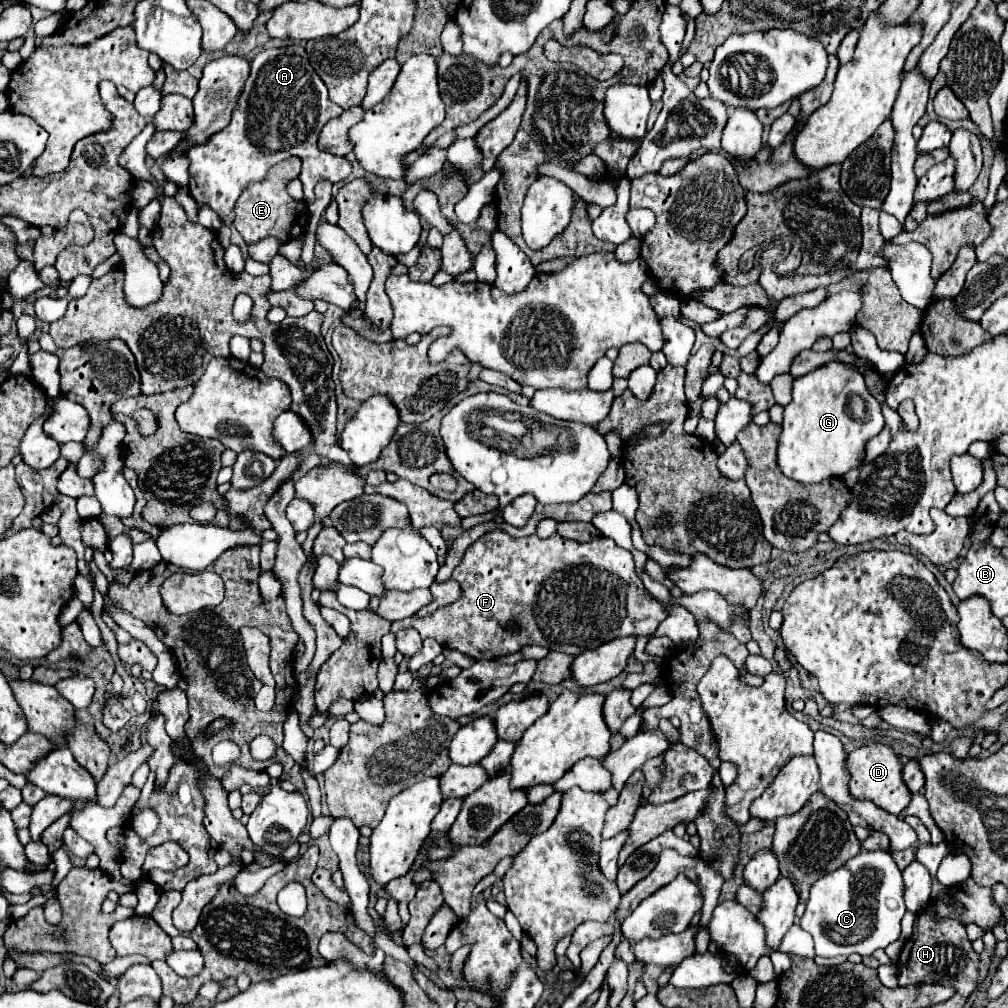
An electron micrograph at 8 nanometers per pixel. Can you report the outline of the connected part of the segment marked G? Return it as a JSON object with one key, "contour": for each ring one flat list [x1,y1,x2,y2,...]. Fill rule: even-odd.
{"contour":[[830,361,798,379,794,379,792,389,792,401,784,409,784,421,782,421,782,435,778,445,778,465,786,473,786,477,792,477,802,483,820,483,828,477,842,477,852,467,858,467,864,459,864,447,866,443,876,437,886,427,882,405,874,399,874,395,868,391,864,383,864,375,840,361],[850,410,860,410,860,417,853,418]]}

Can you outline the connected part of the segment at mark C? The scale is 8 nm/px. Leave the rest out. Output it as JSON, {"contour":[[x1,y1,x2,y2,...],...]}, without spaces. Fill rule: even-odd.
{"contour":[[862,851,858,857,852,857,840,869,828,873,828,877,820,877,820,881,812,885,800,927,814,937,816,955,820,957,850,953,866,957,876,949,886,949,900,937,904,913,904,881,890,853]]}

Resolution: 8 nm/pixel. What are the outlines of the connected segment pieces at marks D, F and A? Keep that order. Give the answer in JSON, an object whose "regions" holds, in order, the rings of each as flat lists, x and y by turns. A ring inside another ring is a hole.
{"regions":[[[870,743,870,745,854,749,848,759,848,769,852,773,850,793,856,799,874,801,878,807,884,807,888,813,894,813,894,815,900,815,912,801,912,793,904,785,904,779,902,779,904,763,900,761,900,755,896,755,890,745]],[[494,529,474,541,460,565,454,569,452,579,462,587,462,597,444,609,438,609,432,617,418,619,406,617,392,623,392,633,400,629,414,627,422,639,434,637,442,647,456,649,472,659,492,659,498,655,508,655,520,651,524,645,540,645,546,649,580,655,584,649,596,649,604,641,626,635,652,635,658,623,666,617,666,611,660,601,656,601,638,575,634,573,634,557,630,551,618,547,612,539,602,537,590,543,578,543,552,535,548,539,538,539,536,535,514,539,502,529],[622,581,626,589,626,611,622,615],[518,609,524,609,522,615,516,615],[516,625,516,633,512,629]],[[304,45,260,51,252,59,250,77,232,113,230,125,188,151,190,195,198,205,210,205,224,225,230,225,234,219,234,203,242,191,250,183,266,179,274,163,298,155,302,159,300,181,304,185,304,201,306,205,314,203,314,187,320,179,338,183,352,171,352,163,346,157,332,155,318,147,322,127,338,115,342,115,342,107,328,99,328,89,314,71]]]}

